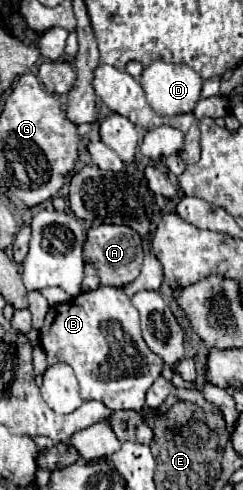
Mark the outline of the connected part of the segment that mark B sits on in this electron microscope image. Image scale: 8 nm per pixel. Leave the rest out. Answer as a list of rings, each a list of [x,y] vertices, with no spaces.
[[[99,286],[97,290],[79,294],[73,302],[65,302],[65,304],[61,304],[59,308],[53,306],[53,308],[47,312],[45,324],[43,324],[43,328],[41,328],[41,346],[43,346],[45,352],[47,352],[49,364],[67,362],[67,364],[75,370],[75,376],[79,378],[79,388],[81,388],[81,398],[83,398],[83,400],[99,400],[99,402],[103,402],[105,406],[109,406],[111,410],[137,410],[137,412],[139,412],[139,410],[145,406],[145,394],[147,394],[147,390],[151,388],[151,384],[155,382],[155,378],[161,374],[161,368],[163,368],[163,360],[161,360],[155,352],[149,350],[149,346],[145,344],[145,340],[143,340],[143,336],[141,336],[139,312],[133,308],[129,296],[125,296],[121,290],[117,290],[117,288],[113,288],[113,286]]]

